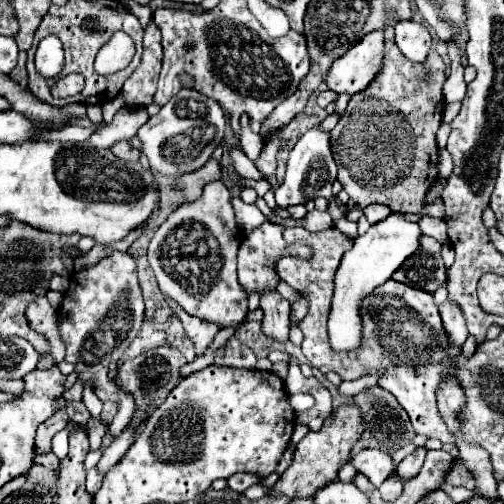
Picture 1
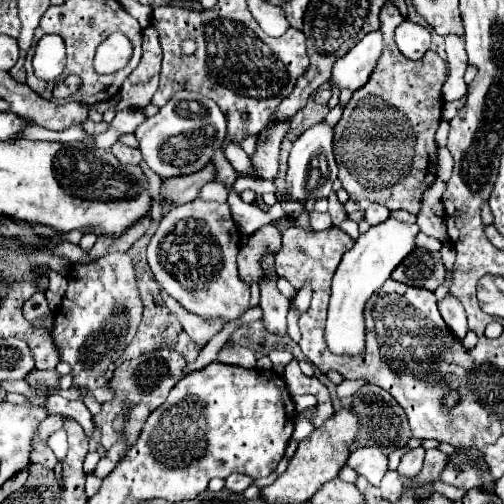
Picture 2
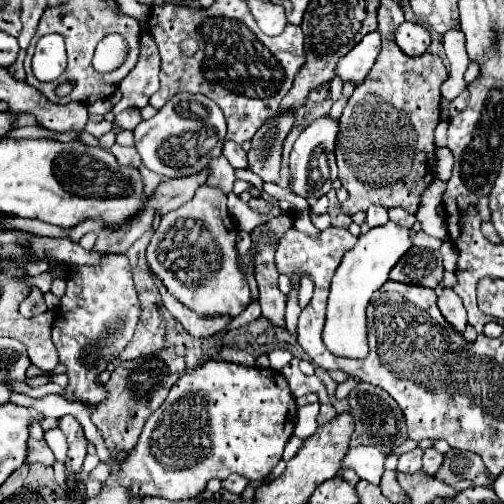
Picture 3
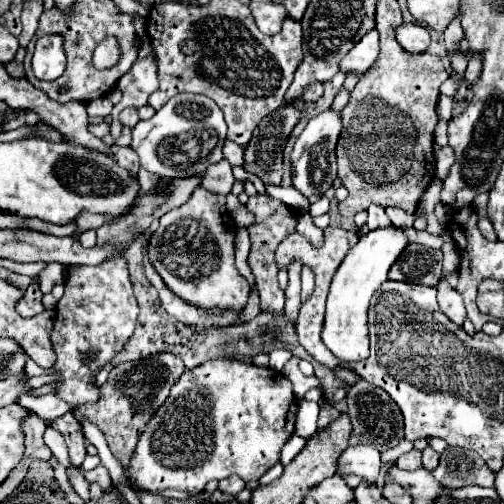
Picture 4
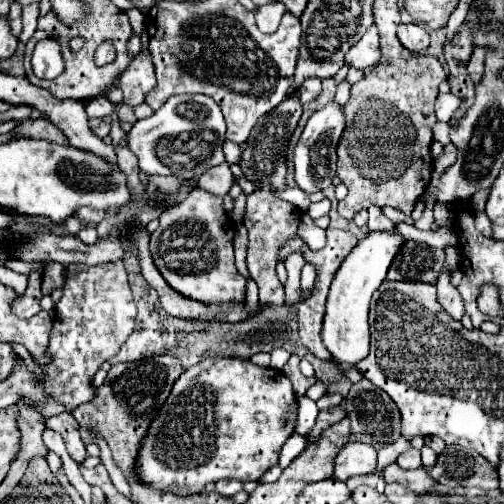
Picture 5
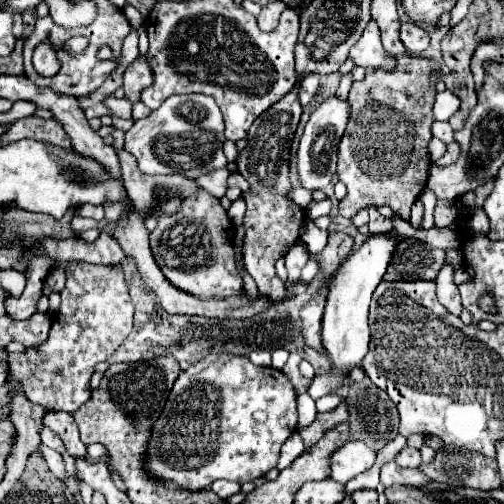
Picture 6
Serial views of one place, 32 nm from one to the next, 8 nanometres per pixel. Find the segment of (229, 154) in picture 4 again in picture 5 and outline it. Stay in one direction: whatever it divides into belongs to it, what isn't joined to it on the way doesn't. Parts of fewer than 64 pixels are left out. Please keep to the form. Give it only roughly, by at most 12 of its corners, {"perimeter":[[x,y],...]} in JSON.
{"perimeter":[[224,142],[228,164],[238,164],[240,148],[234,142]]}

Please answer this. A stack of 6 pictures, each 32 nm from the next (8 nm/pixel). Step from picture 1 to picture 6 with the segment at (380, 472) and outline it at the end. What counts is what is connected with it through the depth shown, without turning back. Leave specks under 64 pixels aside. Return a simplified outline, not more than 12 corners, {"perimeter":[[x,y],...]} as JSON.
{"perimeter":[[346,442],[330,454],[330,478],[346,484],[368,470],[376,452]]}

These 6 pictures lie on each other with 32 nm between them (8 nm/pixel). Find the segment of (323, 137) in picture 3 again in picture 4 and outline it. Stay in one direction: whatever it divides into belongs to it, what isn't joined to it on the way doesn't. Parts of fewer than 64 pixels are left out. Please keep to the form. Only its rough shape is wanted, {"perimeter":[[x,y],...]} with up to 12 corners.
{"perimeter":[[328,108],[292,150],[294,188],[324,194],[336,178],[342,114]]}

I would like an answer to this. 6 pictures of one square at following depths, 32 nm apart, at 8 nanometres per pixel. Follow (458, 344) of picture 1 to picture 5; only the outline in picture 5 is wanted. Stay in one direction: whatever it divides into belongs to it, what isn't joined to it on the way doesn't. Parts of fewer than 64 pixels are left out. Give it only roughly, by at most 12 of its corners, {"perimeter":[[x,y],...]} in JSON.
{"perimeter":[[450,270],[436,282],[438,302],[450,316],[464,314],[462,296],[450,282]]}

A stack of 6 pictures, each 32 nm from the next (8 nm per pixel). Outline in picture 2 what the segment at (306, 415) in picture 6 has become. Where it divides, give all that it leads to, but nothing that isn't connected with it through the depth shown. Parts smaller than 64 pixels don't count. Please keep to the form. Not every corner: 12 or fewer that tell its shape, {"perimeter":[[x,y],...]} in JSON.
{"perimeter":[[314,406],[300,412],[294,422],[294,440],[310,436],[314,424],[306,415],[315,412]]}

